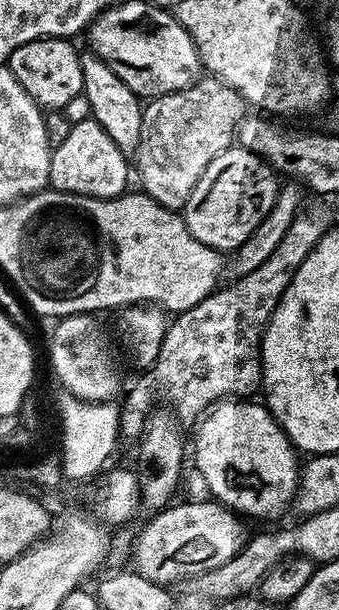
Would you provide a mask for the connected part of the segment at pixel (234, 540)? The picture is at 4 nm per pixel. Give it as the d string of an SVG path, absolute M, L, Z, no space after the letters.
M209 498L204 499L189 500L186 504L170 503L158 511L162 511L158 516L153 516L146 522L145 529L141 533L139 531L136 533L131 564L139 575L156 584L174 586L173 584L187 579L188 576L196 578L203 572L209 572L211 569L219 567L220 564L235 558L235 554L241 552L247 539L245 528L240 524L242 521L224 505Z

